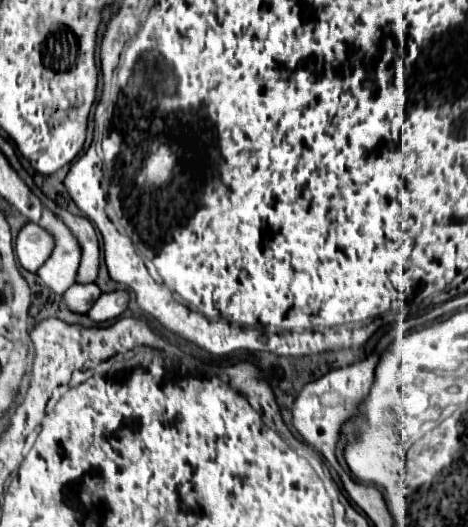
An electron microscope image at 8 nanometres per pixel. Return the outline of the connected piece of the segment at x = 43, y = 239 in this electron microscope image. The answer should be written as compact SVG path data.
M28 223L22 227L16 239L16 255L24 269L36 273L40 265L50 257L54 249L54 237L40 225Z

